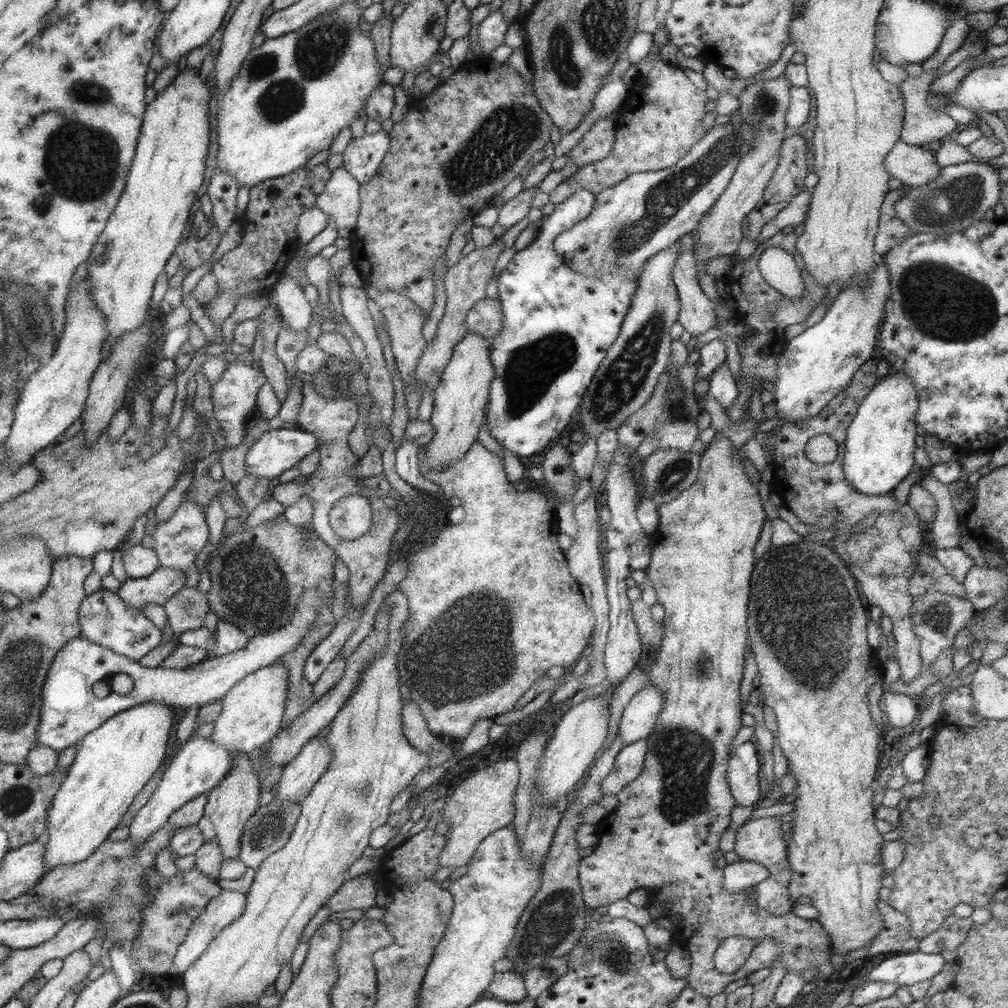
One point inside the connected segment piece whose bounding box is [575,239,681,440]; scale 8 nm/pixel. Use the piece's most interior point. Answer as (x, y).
(623, 382)

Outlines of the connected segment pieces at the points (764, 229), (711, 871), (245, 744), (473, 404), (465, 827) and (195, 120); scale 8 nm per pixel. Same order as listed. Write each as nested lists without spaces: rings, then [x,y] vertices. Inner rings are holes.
[[[803,189],[799,194],[793,196],[787,206],[783,207],[777,215],[763,224],[757,238],[755,238],[755,242],[764,241],[781,229],[791,229],[795,225],[804,222],[811,196],[812,193],[809,189]]]
[[[715,431],[711,442],[708,442],[707,446],[704,447],[703,453],[699,456],[699,470],[697,472],[697,478],[695,478],[696,482],[691,484],[689,488],[685,488],[677,498],[673,498],[673,500],[669,500],[669,502],[665,502],[657,507],[659,524],[652,534],[652,554],[650,555],[650,563],[646,566],[644,572],[646,572],[651,581],[651,586],[655,589],[656,602],[659,602],[659,604],[663,606],[663,637],[661,637],[661,647],[657,650],[655,661],[653,661],[651,667],[649,667],[647,683],[645,683],[644,688],[647,688],[647,686],[657,688],[657,690],[663,694],[663,707],[661,707],[661,711],[659,711],[659,715],[657,715],[653,729],[651,729],[649,735],[646,736],[647,746],[644,757],[644,768],[637,778],[631,780],[629,785],[626,785],[616,795],[619,804],[617,804],[617,807],[611,812],[613,818],[605,818],[605,822],[607,822],[609,828],[601,828],[601,830],[599,830],[599,832],[605,832],[605,834],[598,836],[598,843],[593,848],[591,854],[584,858],[581,857],[581,861],[579,861],[578,864],[578,882],[582,889],[582,901],[584,905],[587,905],[587,907],[593,910],[600,906],[607,906],[616,900],[625,899],[629,895],[629,892],[637,888],[648,890],[649,899],[662,900],[662,902],[668,903],[669,909],[667,909],[666,916],[673,915],[673,917],[677,917],[679,927],[676,930],[681,933],[681,938],[683,938],[683,942],[685,942],[685,949],[689,952],[690,969],[685,977],[685,979],[687,979],[687,986],[708,999],[722,992],[725,985],[729,984],[732,980],[746,978],[751,972],[755,972],[755,970],[759,970],[760,968],[769,968],[775,960],[781,960],[787,972],[793,971],[801,974],[806,983],[813,978],[813,974],[817,974],[819,978],[821,978],[821,976],[829,978],[829,975],[836,968],[829,961],[829,958],[831,958],[831,949],[829,949],[831,939],[829,939],[827,932],[821,928],[821,923],[819,923],[817,919],[803,919],[793,915],[791,912],[781,916],[767,913],[754,904],[755,895],[752,896],[752,899],[744,895],[745,891],[749,889],[732,894],[724,892],[722,888],[723,872],[717,868],[715,864],[714,853],[719,849],[719,839],[721,835],[725,833],[726,829],[732,826],[729,814],[731,813],[731,808],[736,806],[729,793],[726,782],[726,769],[729,758],[727,749],[731,746],[735,734],[738,734],[738,730],[743,728],[741,725],[742,711],[739,700],[739,682],[741,682],[741,676],[743,676],[741,673],[743,672],[743,662],[745,662],[743,654],[745,654],[745,646],[748,644],[746,624],[748,615],[747,603],[749,600],[749,587],[751,587],[750,578],[754,564],[756,563],[753,548],[755,544],[757,544],[761,526],[763,526],[766,518],[763,512],[761,498],[757,494],[757,485],[753,486],[741,465],[741,461],[746,459],[747,457],[741,448],[734,447],[733,443],[724,437],[721,432]],[[729,936],[751,938],[751,940],[755,940],[755,947],[751,949],[751,953],[749,953],[745,962],[743,962],[733,974],[721,974],[721,972],[715,970],[712,958],[719,943],[723,939],[729,938]]]
[[[273,664],[258,668],[233,684],[220,698],[221,712],[213,721],[209,740],[221,744],[228,752],[245,754],[255,752],[261,744],[266,744],[281,727],[287,699],[287,673],[289,672],[283,664]]]
[[[473,332],[466,333],[463,339],[454,345],[452,354],[442,369],[439,384],[432,390],[433,410],[431,410],[431,417],[428,420],[433,427],[433,439],[425,445],[429,468],[437,468],[437,470],[443,470],[443,468],[459,462],[463,458],[463,454],[467,452],[467,448],[476,441],[477,431],[486,412],[485,404],[488,401],[491,379],[495,375],[493,364],[489,360],[488,342]]]
[[[503,760],[477,770],[465,778],[446,799],[437,818],[438,825],[446,834],[446,842],[437,856],[441,868],[459,868],[467,864],[477,845],[489,834],[507,827],[514,818],[514,797],[519,783],[518,765],[515,760]]]
[[[185,66],[184,70],[178,71],[175,80],[173,80],[173,82],[166,86],[161,92],[157,92],[154,99],[145,106],[145,112],[143,114],[139,136],[137,138],[133,160],[131,161],[128,170],[123,192],[121,192],[121,196],[119,196],[119,200],[117,201],[115,208],[111,211],[109,217],[107,217],[106,226],[99,233],[97,241],[95,241],[95,245],[93,245],[91,253],[89,253],[89,257],[87,257],[85,262],[87,267],[86,288],[90,292],[90,302],[102,315],[105,326],[107,326],[104,328],[106,340],[111,342],[111,344],[119,341],[122,338],[122,335],[131,333],[133,328],[141,326],[141,324],[143,324],[143,322],[148,318],[155,280],[157,279],[157,276],[160,276],[160,273],[164,272],[165,262],[167,262],[169,256],[173,254],[175,246],[177,246],[177,243],[181,240],[181,236],[183,236],[183,228],[185,228],[185,222],[187,222],[187,218],[189,218],[189,209],[191,208],[191,204],[195,198],[196,191],[203,182],[203,172],[205,172],[204,161],[207,156],[209,142],[209,120],[207,112],[208,103],[211,102],[210,96],[211,92],[209,92],[209,86],[206,85],[206,80],[202,82],[199,78],[199,70],[187,68],[187,66]]]

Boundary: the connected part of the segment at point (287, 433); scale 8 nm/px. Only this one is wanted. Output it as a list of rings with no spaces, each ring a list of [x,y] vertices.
[[[269,428],[247,450],[245,472],[271,479],[293,468],[317,446],[319,439],[303,429]]]

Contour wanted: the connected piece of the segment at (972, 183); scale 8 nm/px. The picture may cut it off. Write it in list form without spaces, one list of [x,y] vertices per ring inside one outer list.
[[[973,161],[961,162],[939,169],[939,175],[923,185],[908,187],[907,191],[893,203],[893,210],[895,210],[895,216],[915,233],[949,234],[971,226],[973,221],[981,220],[984,212],[987,209],[993,209],[998,201],[999,190],[1000,182],[996,166]]]

